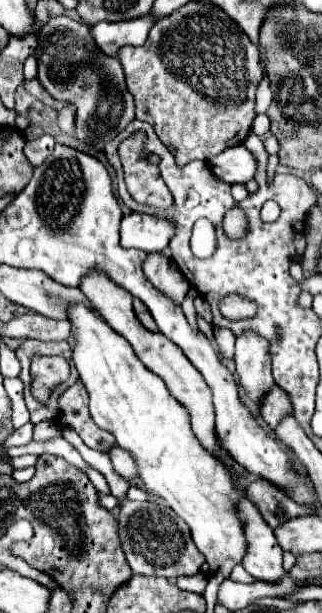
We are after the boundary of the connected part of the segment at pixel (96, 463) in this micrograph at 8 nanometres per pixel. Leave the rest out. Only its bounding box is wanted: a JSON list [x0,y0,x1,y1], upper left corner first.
[63,428,205,580]

